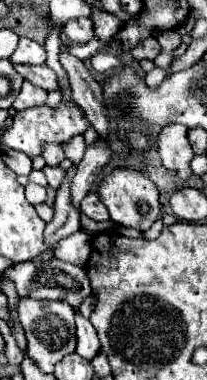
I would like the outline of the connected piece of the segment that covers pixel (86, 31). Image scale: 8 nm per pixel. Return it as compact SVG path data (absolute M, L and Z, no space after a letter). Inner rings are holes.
M74 19L74 21L68 21L66 27L64 27L64 33L70 41L74 43L88 43L92 37L94 37L94 25L92 25L92 19Z

